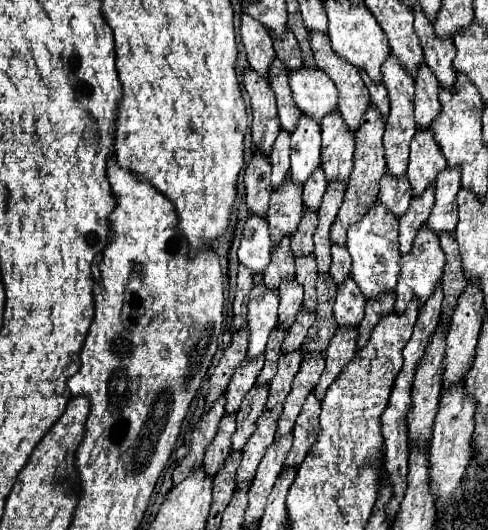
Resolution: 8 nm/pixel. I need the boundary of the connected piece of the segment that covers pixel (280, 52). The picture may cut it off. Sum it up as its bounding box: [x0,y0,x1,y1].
[273,30,303,70]

